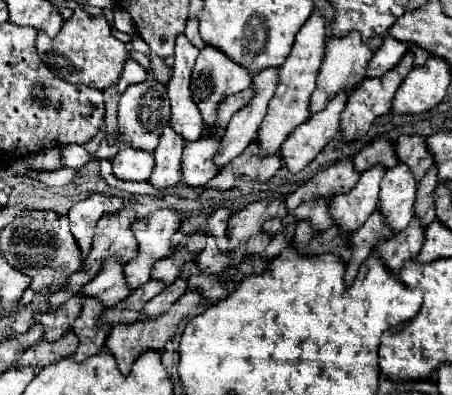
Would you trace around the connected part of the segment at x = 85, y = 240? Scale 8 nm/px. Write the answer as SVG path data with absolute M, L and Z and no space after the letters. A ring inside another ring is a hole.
M92 192L88 198L76 202L70 212L70 228L72 234L76 238L76 242L80 244L80 250L84 252L84 256L90 252L92 248L92 240L94 240L94 228L98 224L98 220L104 214L110 212L118 212L124 208L124 200L118 196L108 196L108 194L100 194L100 192Z

